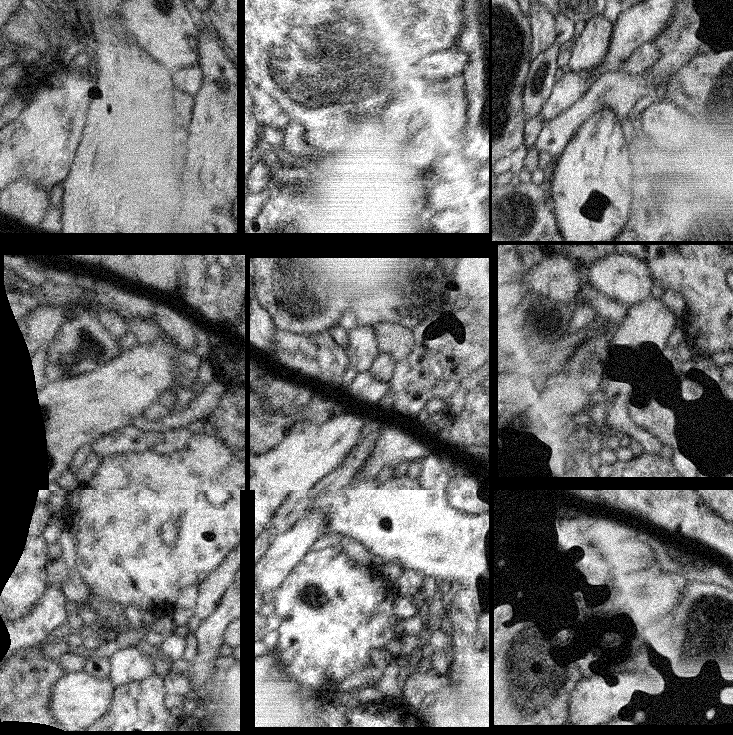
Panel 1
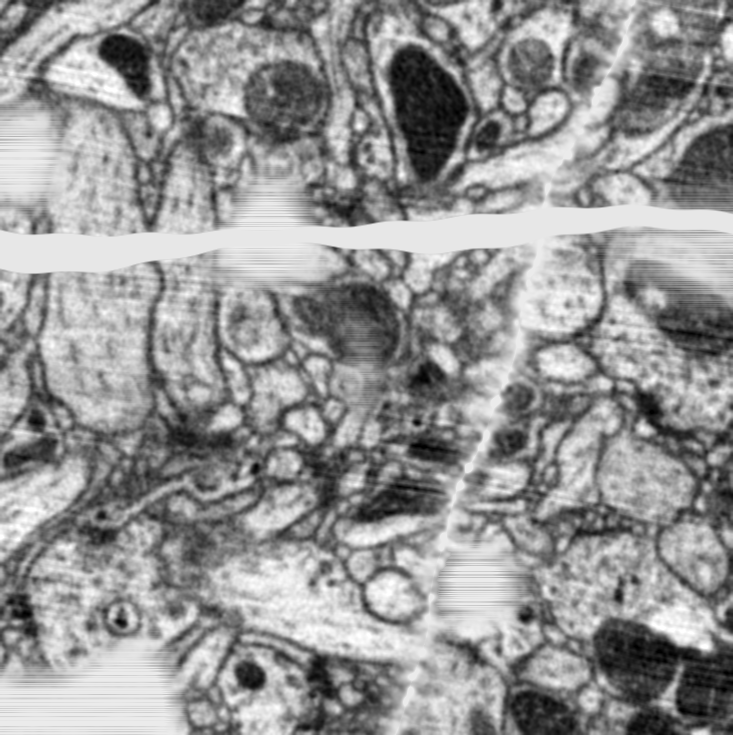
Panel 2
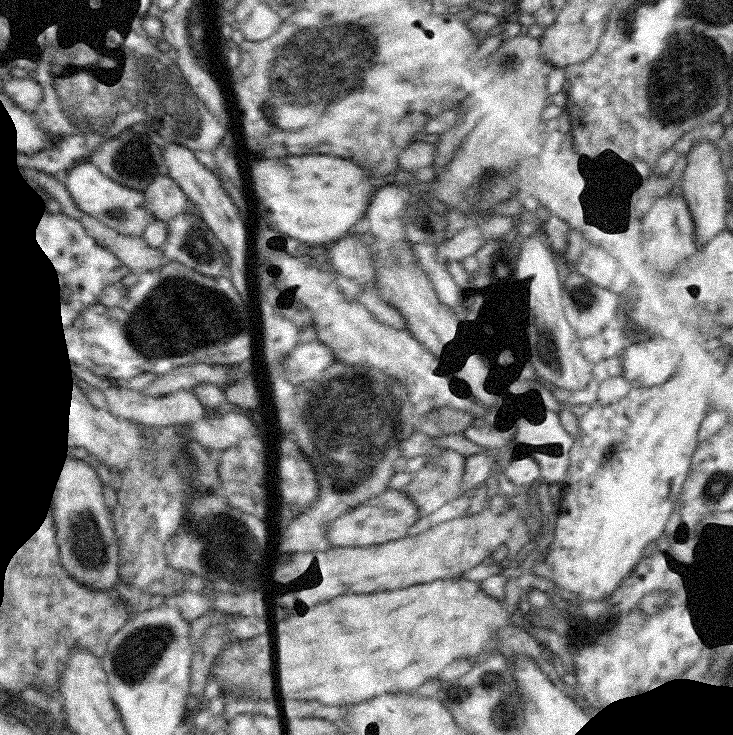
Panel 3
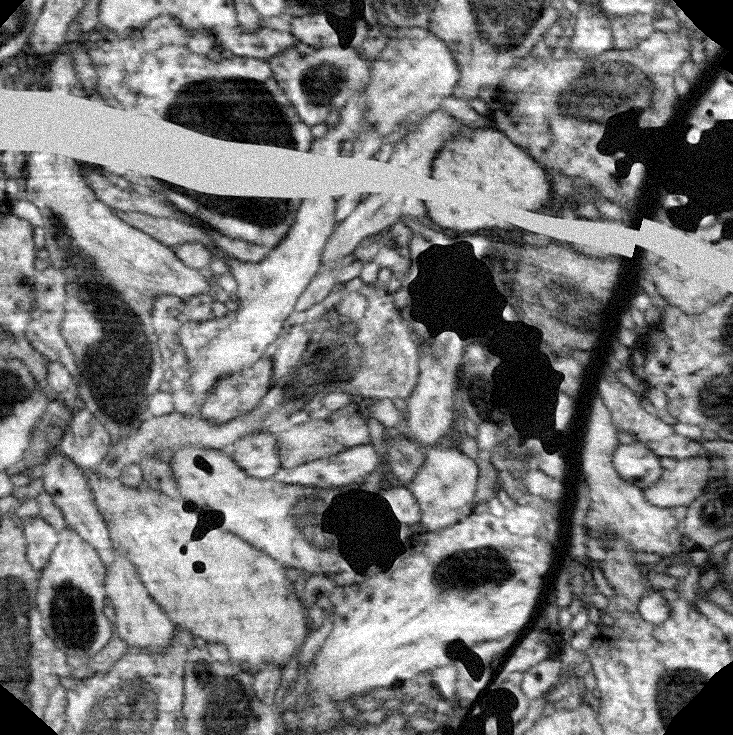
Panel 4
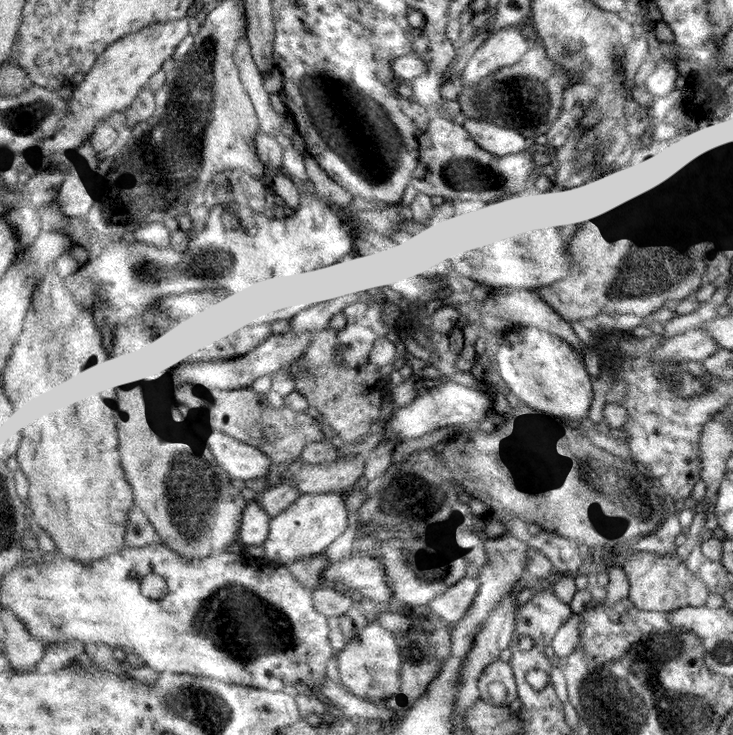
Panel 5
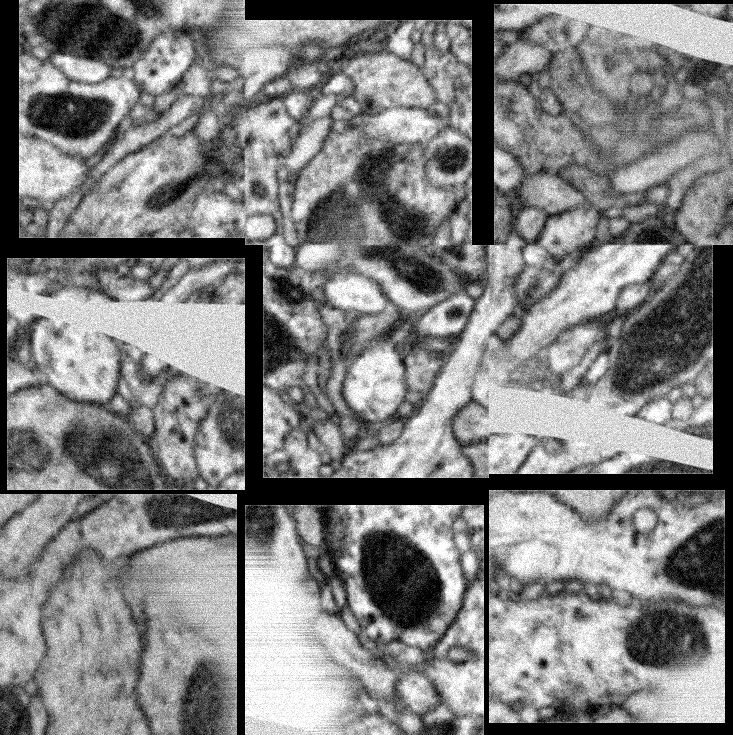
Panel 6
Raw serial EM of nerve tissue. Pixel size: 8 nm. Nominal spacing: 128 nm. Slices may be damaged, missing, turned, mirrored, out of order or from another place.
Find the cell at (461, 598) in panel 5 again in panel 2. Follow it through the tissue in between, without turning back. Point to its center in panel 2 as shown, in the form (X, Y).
(496, 541)

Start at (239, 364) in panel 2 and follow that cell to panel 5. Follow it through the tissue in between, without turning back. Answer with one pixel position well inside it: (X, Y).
(242, 462)

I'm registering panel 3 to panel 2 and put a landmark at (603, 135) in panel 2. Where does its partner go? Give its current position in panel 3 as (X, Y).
(200, 145)

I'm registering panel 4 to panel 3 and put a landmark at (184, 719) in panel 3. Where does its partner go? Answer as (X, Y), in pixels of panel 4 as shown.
(3, 466)

